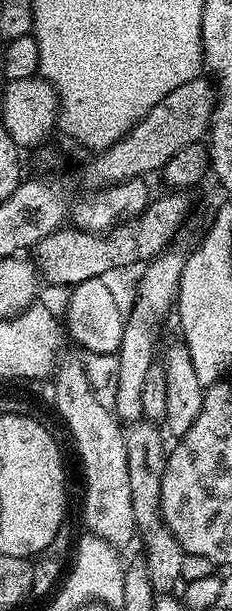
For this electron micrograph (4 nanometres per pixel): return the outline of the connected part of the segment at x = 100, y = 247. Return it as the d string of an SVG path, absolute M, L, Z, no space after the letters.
M166 192L163 198L155 197L138 217L123 221L106 233L91 232L86 228L63 228L52 232L33 247L33 261L45 281L47 278L52 285L65 288L109 275L109 270L118 270L121 266L134 266L137 262L145 264L167 249L178 229L185 224L186 213L190 210L186 198L189 197L182 192Z

